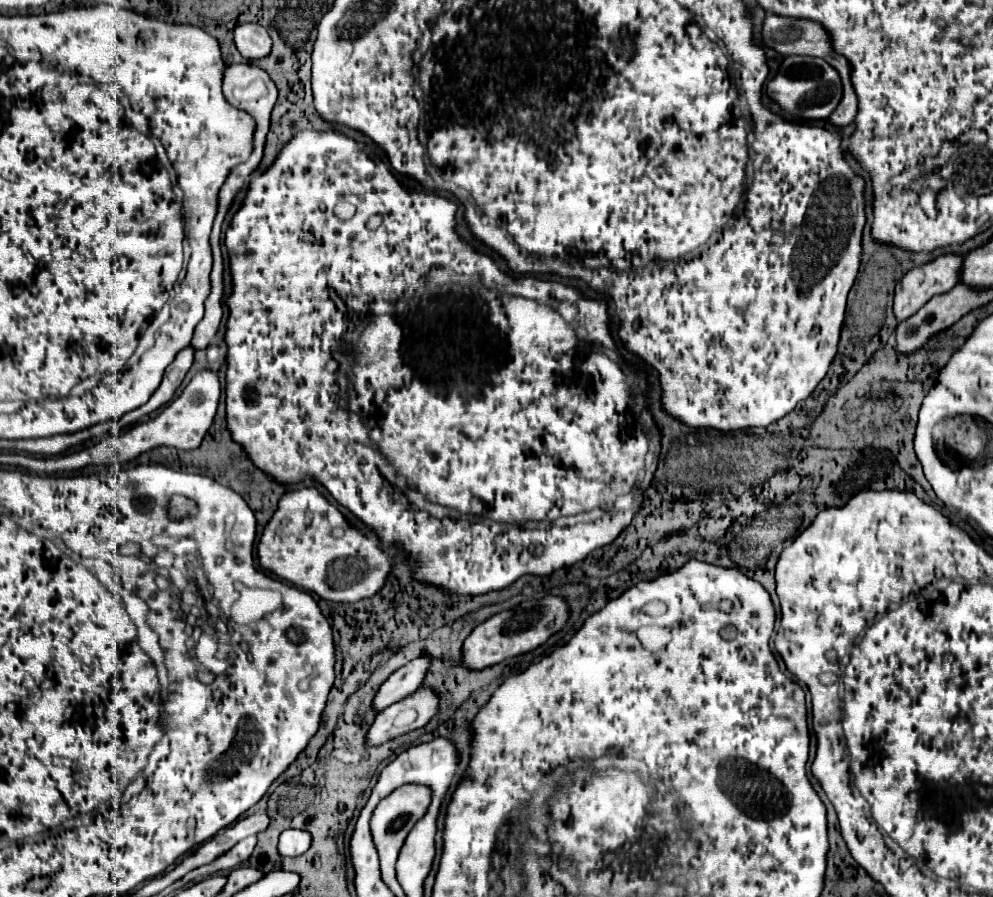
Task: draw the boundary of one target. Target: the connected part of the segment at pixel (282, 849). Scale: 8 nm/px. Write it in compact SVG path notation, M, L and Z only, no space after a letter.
M284 830L280 834L280 842L278 842L278 852L280 856L302 856L308 848L310 848L312 836L304 830Z

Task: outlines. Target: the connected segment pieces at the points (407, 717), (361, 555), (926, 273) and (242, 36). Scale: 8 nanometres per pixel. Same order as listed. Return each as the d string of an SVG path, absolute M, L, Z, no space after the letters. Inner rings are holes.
M418 688L412 696L388 706L370 726L364 746L374 748L396 736L422 728L438 712L438 696L430 688Z
M316 488L288 492L266 524L258 542L258 560L264 570L292 582L292 586L316 592L330 602L358 602L374 596L386 582L392 560L374 540L350 528L340 510Z
M942 254L936 260L912 268L896 284L894 316L906 320L916 314L932 296L952 290L960 278L962 258L956 254Z
M240 24L234 28L234 44L246 60L258 60L270 54L272 40L258 24Z

